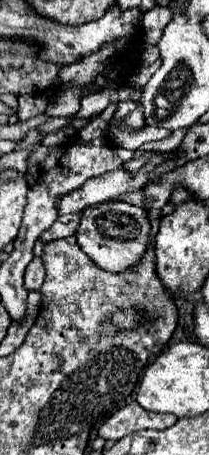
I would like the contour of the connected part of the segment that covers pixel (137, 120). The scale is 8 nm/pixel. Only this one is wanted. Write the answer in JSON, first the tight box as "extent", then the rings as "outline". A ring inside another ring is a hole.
{"extent":[120,106,144,128],"outline":[[[136,106],[136,110],[132,110],[128,116],[120,122],[126,128],[142,128],[144,126],[144,116],[142,116],[142,108]]]}

